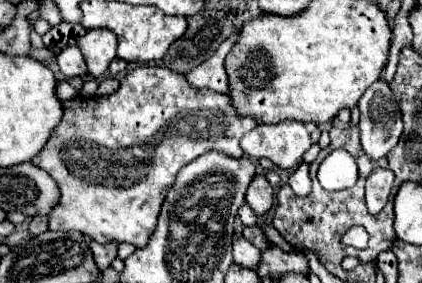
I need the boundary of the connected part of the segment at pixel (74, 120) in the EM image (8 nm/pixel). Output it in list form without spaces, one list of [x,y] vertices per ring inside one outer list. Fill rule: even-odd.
[[[147,65],[129,71],[129,73],[125,75],[125,79],[119,81],[119,89],[117,89],[115,93],[111,93],[111,95],[105,95],[105,97],[89,97],[89,99],[85,99],[85,97],[75,97],[75,99],[69,99],[69,101],[61,101],[61,105],[63,105],[63,117],[61,117],[59,125],[57,125],[55,131],[51,133],[51,137],[49,137],[47,145],[43,147],[43,151],[41,151],[35,159],[31,159],[33,165],[45,169],[45,171],[55,179],[59,191],[61,191],[61,197],[59,197],[55,209],[51,209],[51,213],[49,213],[49,229],[57,229],[57,231],[81,231],[83,235],[87,235],[87,237],[91,237],[93,241],[99,241],[99,243],[117,241],[117,243],[133,243],[135,247],[147,245],[149,235],[151,235],[151,231],[153,231],[155,225],[157,225],[157,215],[159,215],[161,203],[163,203],[167,191],[171,189],[177,171],[179,171],[183,165],[191,163],[191,161],[197,159],[199,155],[203,155],[203,153],[207,153],[207,151],[213,151],[213,149],[223,151],[223,153],[229,153],[229,155],[233,155],[233,157],[243,157],[243,149],[239,147],[239,139],[241,139],[247,131],[255,129],[255,125],[259,125],[253,117],[243,117],[243,115],[239,115],[239,113],[235,111],[235,107],[231,105],[231,97],[229,97],[229,95],[215,93],[215,91],[211,91],[211,89],[195,89],[195,87],[191,87],[191,85],[187,83],[185,75],[181,75],[181,73],[175,73],[175,71],[163,69],[163,67],[147,67]]]

